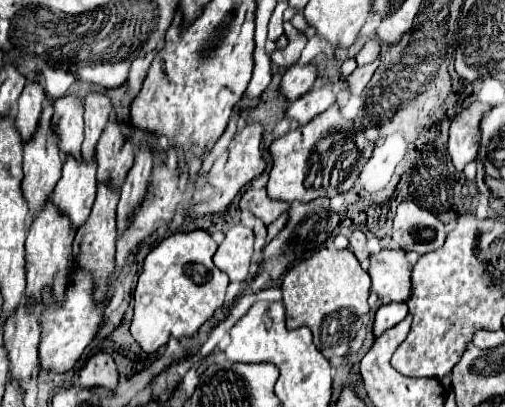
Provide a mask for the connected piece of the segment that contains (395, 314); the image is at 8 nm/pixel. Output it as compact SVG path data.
M390 303L382 305L376 313L376 323L374 323L374 335L382 335L386 329L394 327L408 315L408 305L406 303Z

